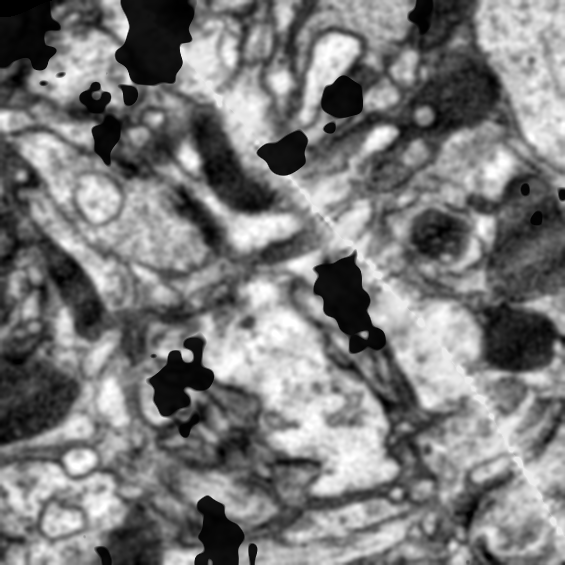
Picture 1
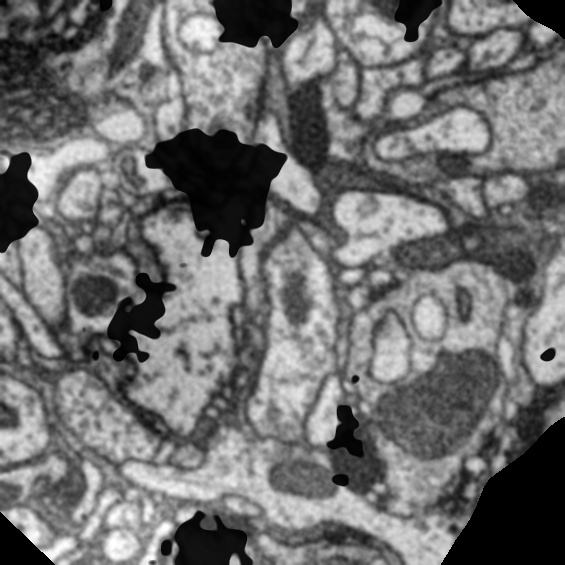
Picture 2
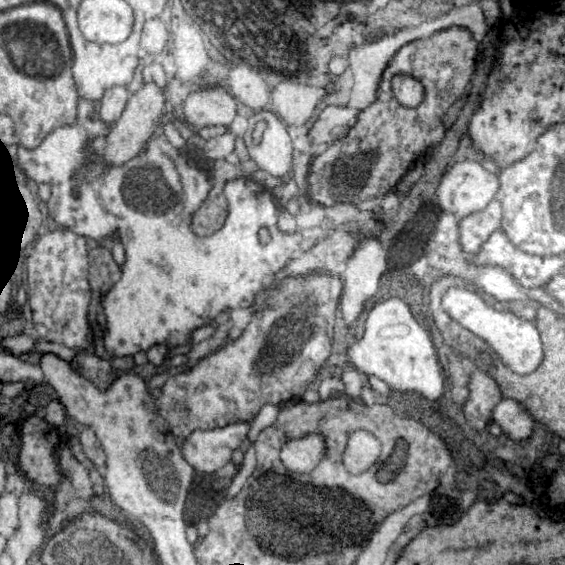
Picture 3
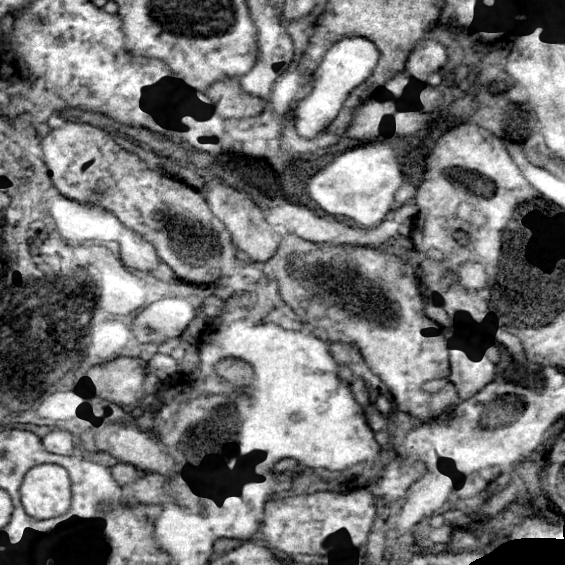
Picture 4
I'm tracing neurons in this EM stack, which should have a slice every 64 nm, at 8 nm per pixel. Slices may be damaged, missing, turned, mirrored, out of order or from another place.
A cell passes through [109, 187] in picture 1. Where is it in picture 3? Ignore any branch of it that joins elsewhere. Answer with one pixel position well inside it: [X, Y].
[409, 91]

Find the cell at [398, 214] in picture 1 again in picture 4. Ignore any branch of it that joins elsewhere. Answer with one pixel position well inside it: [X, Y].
[472, 274]

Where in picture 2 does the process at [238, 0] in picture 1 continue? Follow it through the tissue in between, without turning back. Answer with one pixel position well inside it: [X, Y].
[470, 15]

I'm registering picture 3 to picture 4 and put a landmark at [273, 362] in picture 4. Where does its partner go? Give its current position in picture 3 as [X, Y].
[223, 252]

